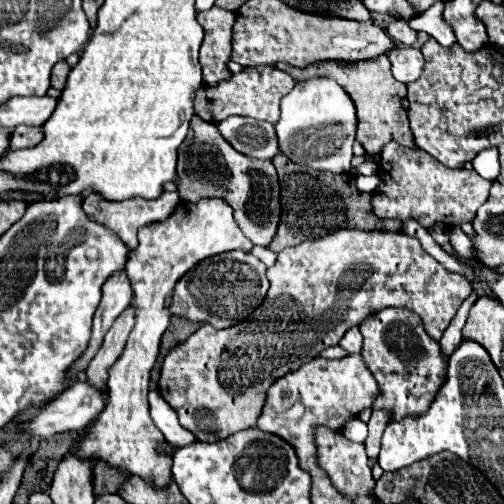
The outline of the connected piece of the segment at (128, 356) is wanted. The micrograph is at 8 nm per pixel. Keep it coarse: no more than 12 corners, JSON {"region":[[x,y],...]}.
{"region":[[225,200],[139,230],[125,272],[135,326],[79,456],[171,482],[149,372],[171,292],[197,262],[251,252]]}

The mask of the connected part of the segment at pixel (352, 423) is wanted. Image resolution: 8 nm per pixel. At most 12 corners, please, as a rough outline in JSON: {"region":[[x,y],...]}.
{"region":[[359,416],[345,422],[345,436],[353,442],[365,442],[367,424]]}

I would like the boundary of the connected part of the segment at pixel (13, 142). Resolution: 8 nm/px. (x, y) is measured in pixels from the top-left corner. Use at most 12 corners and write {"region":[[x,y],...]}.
{"region":[[17,126],[9,150],[31,148],[43,138],[41,128]]}

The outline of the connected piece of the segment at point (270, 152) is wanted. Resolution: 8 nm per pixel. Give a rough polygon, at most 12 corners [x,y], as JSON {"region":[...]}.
{"region":[[249,116],[217,122],[219,134],[241,154],[279,154],[273,124]]}

